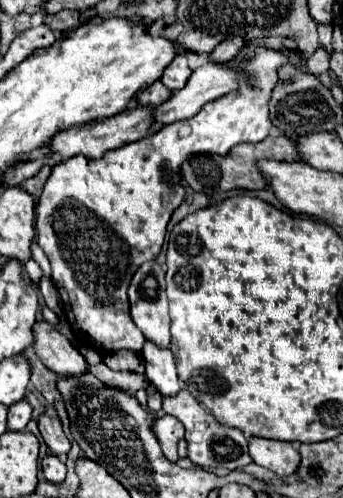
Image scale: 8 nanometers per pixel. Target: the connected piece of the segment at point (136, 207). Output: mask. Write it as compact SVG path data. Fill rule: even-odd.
M248 40L240 54L226 62L232 70L244 70L248 76L238 82L238 90L220 96L214 102L208 102L196 116L190 120L182 120L180 124L170 124L158 130L156 134L130 142L128 146L106 152L98 160L90 160L84 156L74 156L64 160L52 168L52 174L44 186L44 192L36 206L36 230L38 230L38 246L44 250L46 258L52 264L52 284L56 286L70 328L74 334L94 346L100 352L116 352L116 350L134 350L140 352L146 338L132 324L128 312L128 284L140 264L154 260L160 254L166 226L172 212L180 206L184 198L180 164L186 156L198 152L216 152L224 154L228 148L240 142L260 142L268 136L272 128L268 116L268 100L272 90L278 86L278 68L286 64L286 54L282 50L272 50L260 40Z

